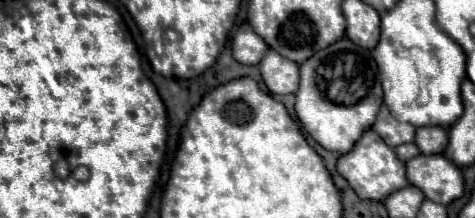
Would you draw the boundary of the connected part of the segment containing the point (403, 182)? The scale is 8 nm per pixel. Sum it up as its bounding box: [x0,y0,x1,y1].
[337,130,409,200]

